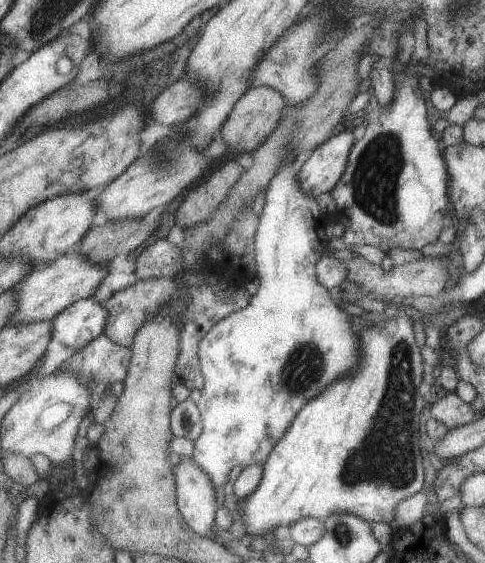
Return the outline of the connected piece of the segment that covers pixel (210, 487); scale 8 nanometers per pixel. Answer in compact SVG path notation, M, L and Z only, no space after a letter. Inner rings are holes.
M193 456L182 457L175 474L178 503L186 521L202 537L210 537L219 507L213 479Z

